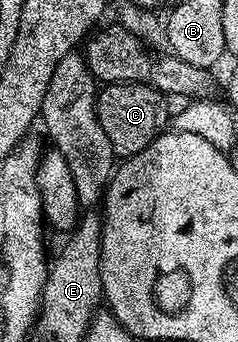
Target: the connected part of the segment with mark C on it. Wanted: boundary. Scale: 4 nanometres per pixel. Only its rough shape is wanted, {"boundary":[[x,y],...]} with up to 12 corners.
{"boundary":[[103,84],[101,130],[119,158],[141,154],[169,124],[147,84]]}

